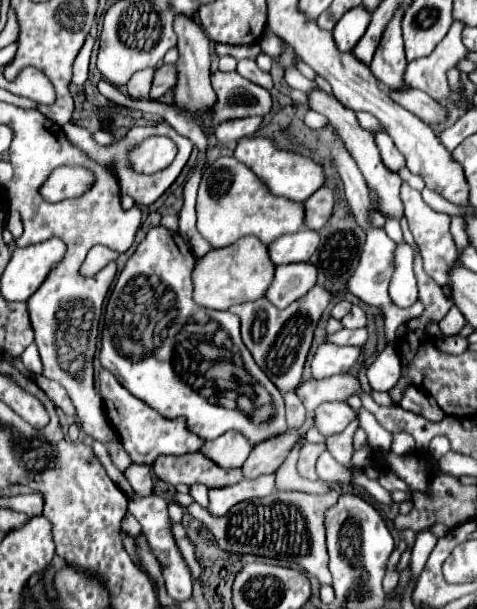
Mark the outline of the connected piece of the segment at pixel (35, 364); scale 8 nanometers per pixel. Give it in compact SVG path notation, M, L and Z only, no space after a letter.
M29 345L25 349L25 353L21 355L21 361L25 363L25 367L29 371L33 371L35 375L41 373L41 359L39 359L39 351L37 351L37 345Z

